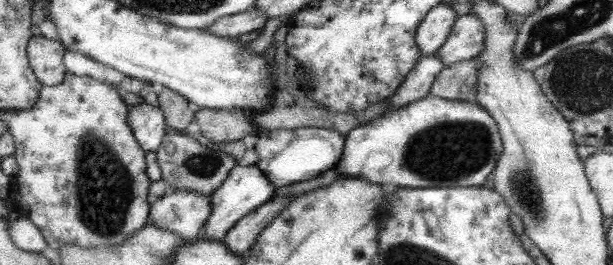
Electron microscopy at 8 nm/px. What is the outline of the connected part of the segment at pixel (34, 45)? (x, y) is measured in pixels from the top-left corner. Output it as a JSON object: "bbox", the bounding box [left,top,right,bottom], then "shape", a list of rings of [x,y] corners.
{"bbox":[29,36,68,87],"shape":[[[35,36],[29,42],[29,63],[37,78],[46,86],[54,87],[65,81],[68,72],[62,63],[64,45],[59,41],[50,41],[42,36]]]}

